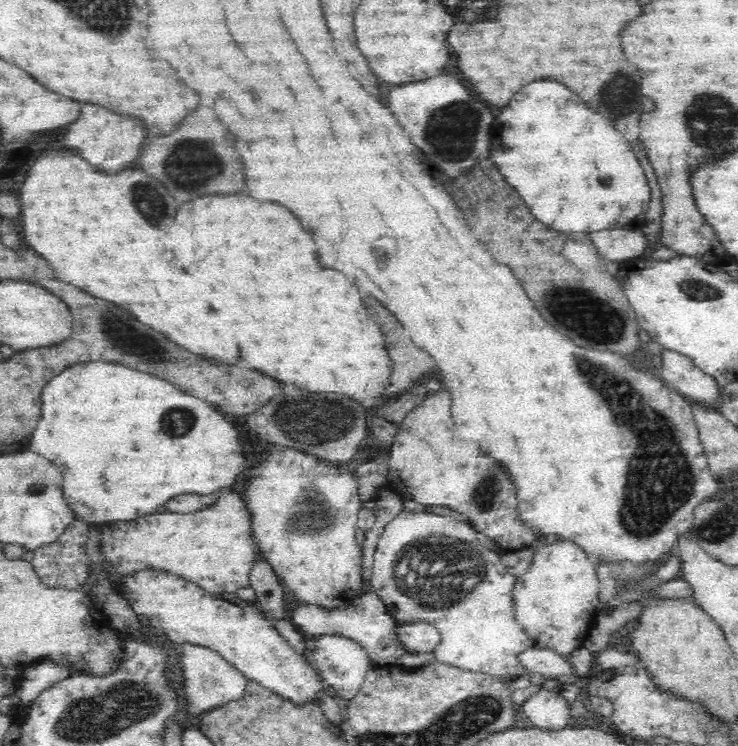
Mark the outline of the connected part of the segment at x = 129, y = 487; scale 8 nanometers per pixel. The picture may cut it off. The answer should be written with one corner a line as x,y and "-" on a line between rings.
96,360
96,362
84,362
84,364
66,367
66,370
54,375
54,378
51,378
43,386
41,408
39,421
29,440
29,449
46,456
48,460
54,462
54,466
60,468
60,472
64,474
64,486
62,488
64,488
64,498
66,498
68,506
72,508
75,518
80,518
81,521
91,526
101,525
104,522
132,521
140,518
140,516
146,517
148,514
155,514
156,510
164,507
171,498
186,494
186,492
196,492
196,494
206,496
206,494
212,494
214,490
218,490
222,486
230,489
236,482
237,477
246,470
246,456
238,441
237,429
232,423
224,419
224,413
217,411
213,406
208,406
207,402
182,392
175,384
166,379
158,378
158,376
147,372
140,372
140,370
132,370
128,366
118,366
118,364
112,364
112,362

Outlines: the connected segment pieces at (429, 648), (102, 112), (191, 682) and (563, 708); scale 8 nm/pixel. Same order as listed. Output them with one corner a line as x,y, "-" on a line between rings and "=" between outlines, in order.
426,620
397,623
394,632
403,649
412,654
433,652
442,640
436,626
=
96,104
81,106
78,118
70,123
68,134
64,136
64,148
74,152
92,164
98,172
104,174
118,174
122,170
137,165
139,154
146,143
144,126
141,122
134,122
134,118
118,116
112,111
=
182,644
182,676
184,676
184,700
186,700
187,718
198,718
203,713
225,705
227,702
239,699
243,695
248,679
234,668
227,660
224,660
217,652
204,646
194,646
193,644
=
555,689
540,690
525,701
521,708
532,727
544,730
562,730
568,726
570,705

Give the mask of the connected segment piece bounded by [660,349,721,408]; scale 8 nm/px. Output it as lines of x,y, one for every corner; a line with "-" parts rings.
662,349
660,379
667,387
677,390
683,397
692,397
694,403
717,407
721,386
716,378
706,372
696,370
690,358
674,351

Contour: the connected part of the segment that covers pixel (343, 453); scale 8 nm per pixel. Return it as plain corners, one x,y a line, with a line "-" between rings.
284,388
263,407
246,415
246,424
255,437
266,442
303,450
334,465
351,465
358,446
367,437
365,410
345,394
316,394

